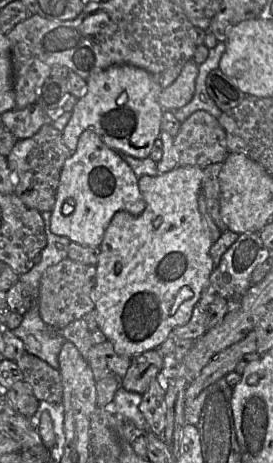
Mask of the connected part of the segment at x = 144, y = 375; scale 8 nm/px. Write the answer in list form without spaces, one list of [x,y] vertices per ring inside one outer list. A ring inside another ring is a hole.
[[[149,350],[131,358],[131,365],[121,380],[121,387],[143,394],[163,368],[164,360],[157,350]]]

